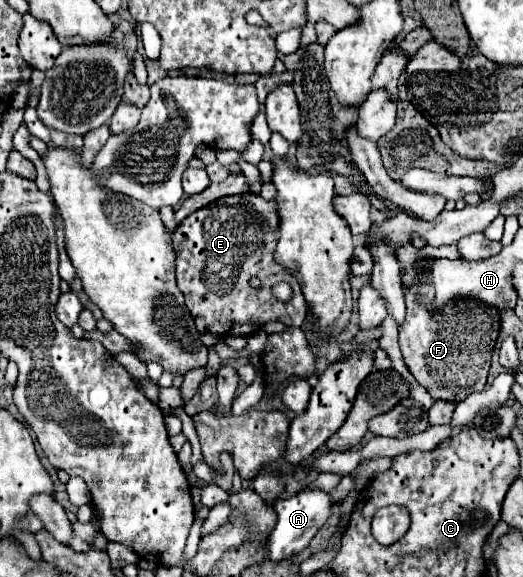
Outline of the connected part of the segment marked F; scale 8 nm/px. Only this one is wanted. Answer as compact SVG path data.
M426 286L410 288L410 292L406 292L406 328L400 330L400 348L408 370L434 400L460 402L472 392L482 392L486 386L492 348L500 330L500 314L496 308L486 308L486 304L476 304L474 300L456 300L454 304L448 304L448 308L442 308L442 312L434 312L430 304L432 298L430 288Z

